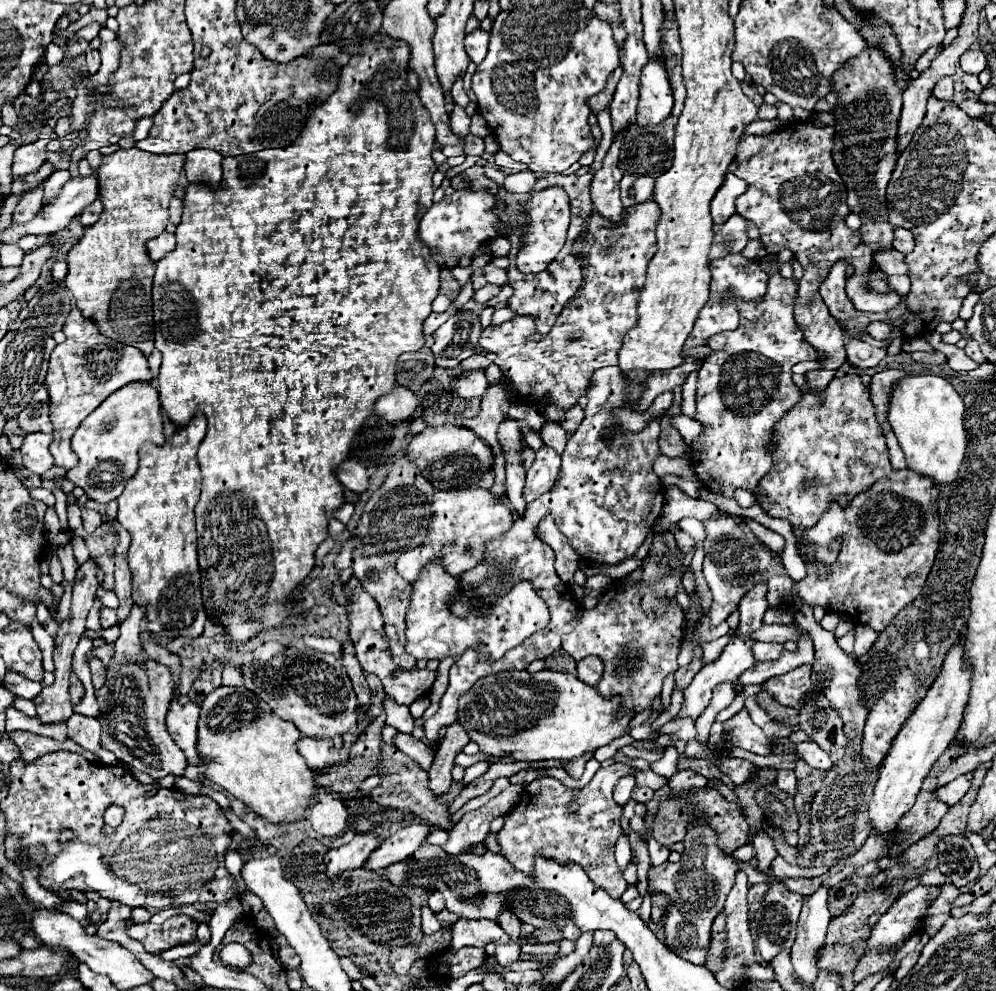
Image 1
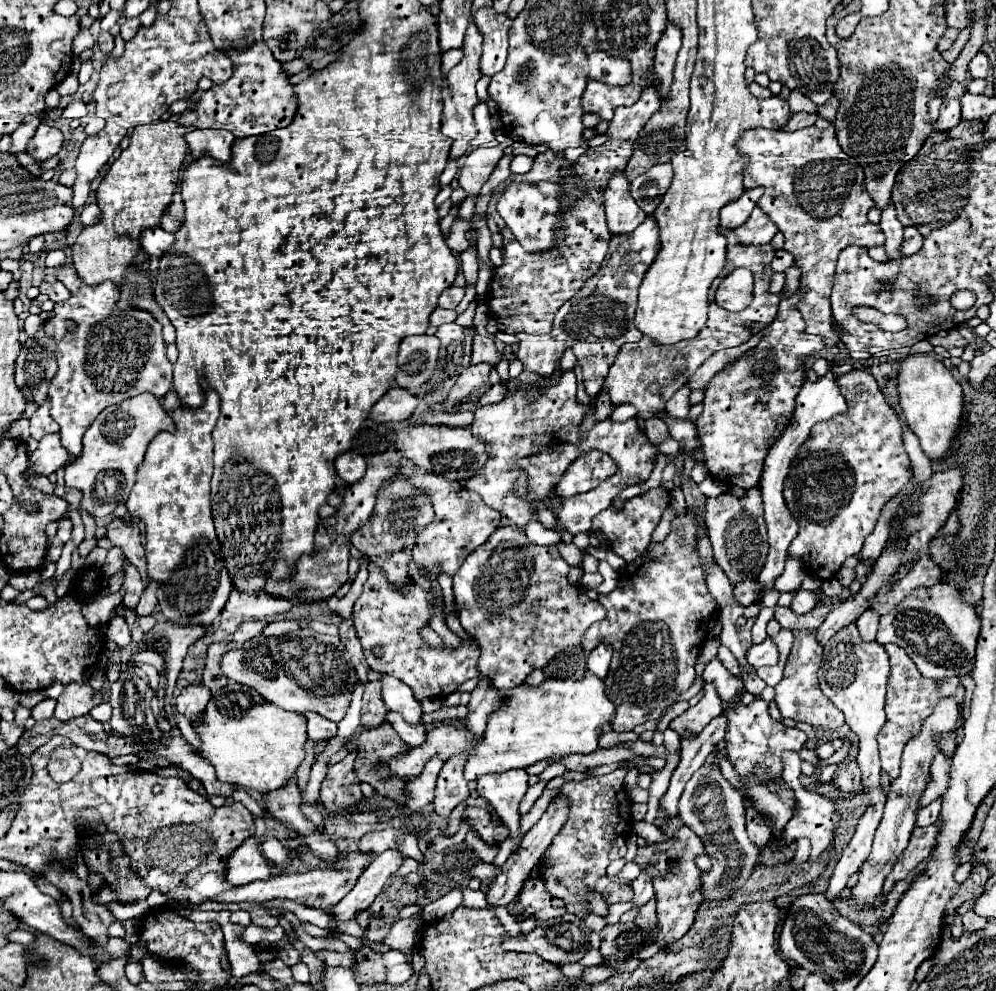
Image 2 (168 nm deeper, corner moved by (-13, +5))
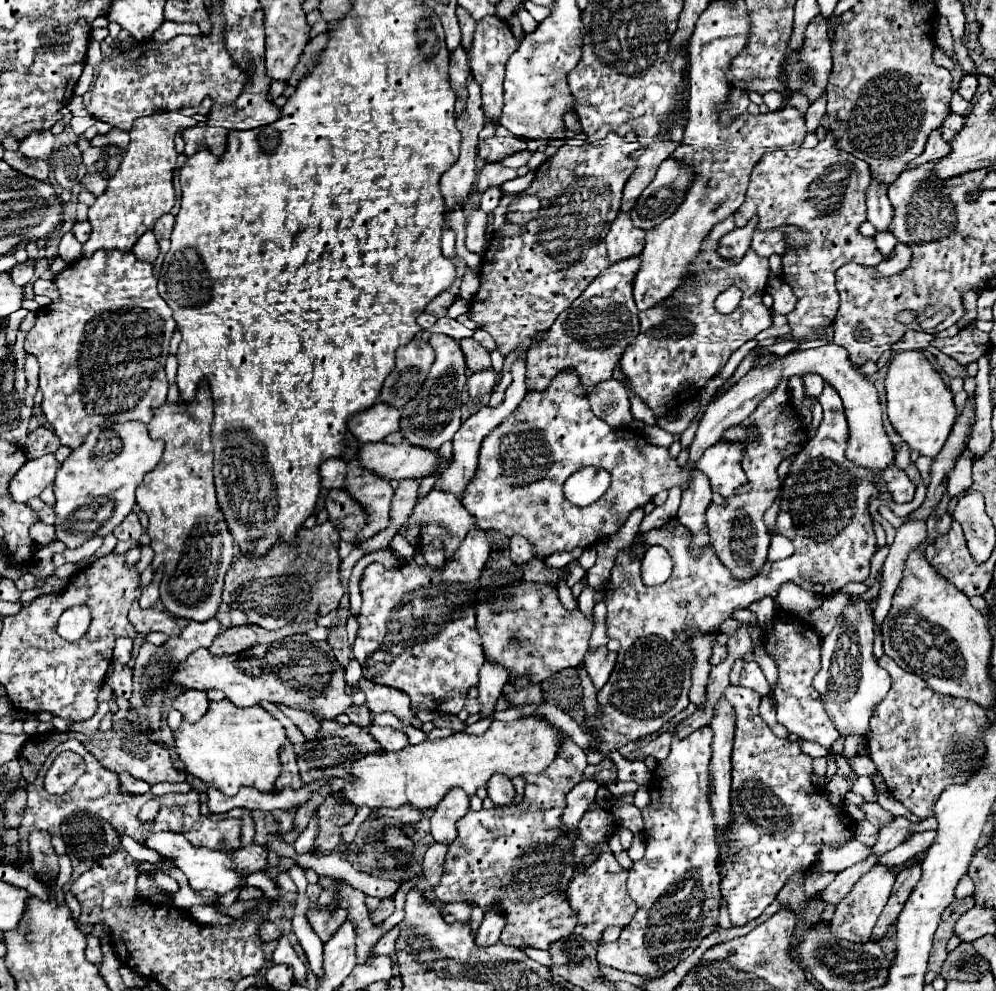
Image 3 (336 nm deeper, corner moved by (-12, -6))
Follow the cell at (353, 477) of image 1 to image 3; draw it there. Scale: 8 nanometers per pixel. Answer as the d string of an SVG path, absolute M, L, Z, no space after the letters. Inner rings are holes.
M326 459L320 465L322 473L322 487L326 489L338 489L344 487L346 481L346 463L342 459Z

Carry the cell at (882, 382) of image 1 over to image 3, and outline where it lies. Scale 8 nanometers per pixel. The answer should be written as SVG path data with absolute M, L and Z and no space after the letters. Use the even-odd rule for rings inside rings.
M906 331L904 333L904 341L892 345L891 349L895 353L901 353L908 350L925 350L930 342L934 339L932 335L926 333L914 333L914 331Z

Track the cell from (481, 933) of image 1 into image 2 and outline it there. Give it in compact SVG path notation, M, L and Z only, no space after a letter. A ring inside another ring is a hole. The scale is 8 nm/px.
M565 914L565 916L559 916L557 920L547 920L547 922L539 924L531 934L527 934L523 938L511 938L509 936L509 940L503 942L503 948L513 950L513 952L537 954L551 964L563 966L563 964L569 964L569 962L579 962L589 952L589 948L591 948L589 934L591 934L591 928L583 920L579 920L573 914Z

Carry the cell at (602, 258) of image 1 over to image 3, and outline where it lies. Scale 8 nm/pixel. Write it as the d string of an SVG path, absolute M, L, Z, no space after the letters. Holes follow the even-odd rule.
M640 255L622 259L604 269L584 293L560 313L550 327L544 341L534 341L526 353L526 387L532 391L544 391L550 381L564 369L574 367L586 391L592 391L598 383L612 379L614 367L620 361L626 347L640 335L638 311L632 299L632 279L640 269Z

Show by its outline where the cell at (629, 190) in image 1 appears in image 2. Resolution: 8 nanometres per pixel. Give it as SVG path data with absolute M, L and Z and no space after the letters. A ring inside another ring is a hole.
M657 164L653 168L649 168L649 172L637 176L631 182L631 196L637 202L637 206L647 212L647 216L651 216L657 206L661 204L661 196L669 190L673 172L671 172L671 164Z

